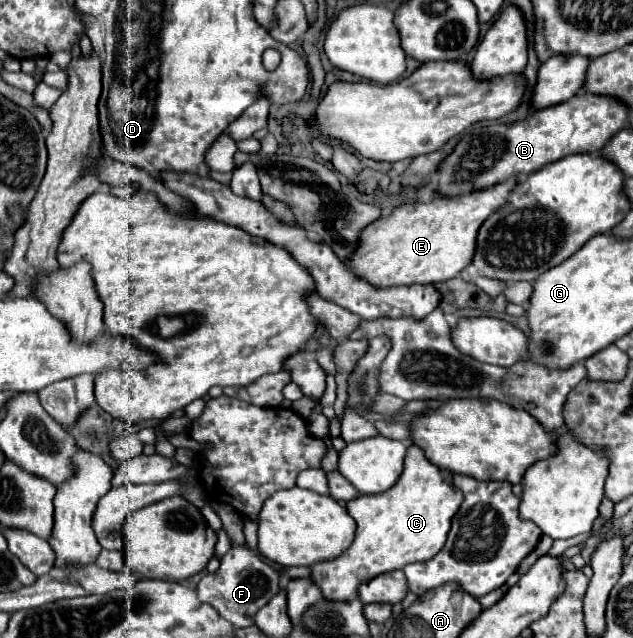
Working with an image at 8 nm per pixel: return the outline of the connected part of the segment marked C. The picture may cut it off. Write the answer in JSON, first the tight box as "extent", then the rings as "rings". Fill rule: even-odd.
{"extent":[311,445,463,601],"rings":[[[409,445],[405,469],[399,481],[379,495],[359,495],[347,503],[347,511],[357,523],[355,539],[345,553],[331,561],[311,567],[311,579],[323,589],[323,597],[331,601],[349,601],[357,595],[357,587],[381,573],[403,569],[415,561],[427,561],[441,551],[451,517],[463,503],[463,493],[453,487],[453,473],[439,469],[427,461],[417,445]]]}

